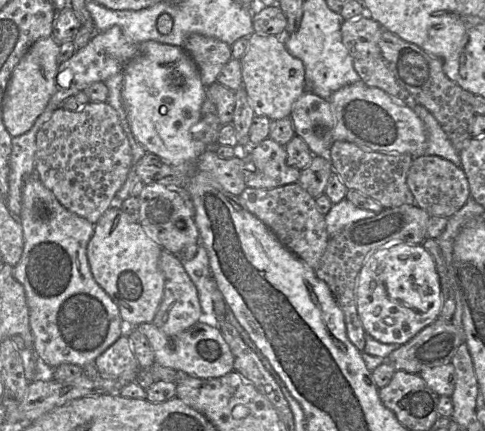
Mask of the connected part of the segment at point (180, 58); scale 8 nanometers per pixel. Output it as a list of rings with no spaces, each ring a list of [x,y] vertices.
[[[148,40],[139,45],[139,52],[123,68],[122,102],[135,139],[144,149],[168,164],[178,165],[195,160],[209,146],[193,137],[191,128],[201,118],[201,107],[207,98],[197,65],[182,47]]]

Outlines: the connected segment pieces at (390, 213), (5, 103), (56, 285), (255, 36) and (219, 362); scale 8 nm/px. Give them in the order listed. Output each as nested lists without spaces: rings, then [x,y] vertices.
[[[416,204],[387,208],[372,218],[348,225],[329,238],[320,263],[314,270],[316,276],[328,285],[343,311],[347,336],[361,353],[365,348],[365,331],[357,312],[356,283],[363,264],[368,256],[378,248],[400,242],[422,244],[427,238],[426,231],[430,217],[428,212]]]
[[[52,36],[38,39],[14,68],[2,100],[2,120],[12,137],[26,133],[45,110],[54,91],[59,51],[60,43]]]
[[[36,173],[31,174],[23,186],[19,221],[23,229],[24,248],[20,261],[13,266],[13,276],[25,290],[36,355],[50,367],[62,363],[83,367],[95,361],[122,334],[129,337],[118,306],[95,281],[90,269],[87,245],[93,235],[94,224],[66,209]]]
[[[253,32],[248,39],[247,51],[240,59],[240,62],[243,87],[247,92],[249,103],[255,115],[266,116],[270,120],[290,117],[294,103],[305,92],[305,68],[303,62],[289,53],[282,37]]]
[[[198,321],[175,336],[166,335],[152,322],[141,323],[135,328],[143,333],[151,344],[155,364],[199,378],[217,378],[234,370],[233,354],[218,326]]]

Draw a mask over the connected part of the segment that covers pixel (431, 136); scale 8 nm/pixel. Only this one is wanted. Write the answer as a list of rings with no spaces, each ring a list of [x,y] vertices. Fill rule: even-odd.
[[[419,104],[414,106],[412,110],[419,116],[425,126],[427,140],[423,154],[442,157],[461,167],[459,152],[454,148],[435,117]]]

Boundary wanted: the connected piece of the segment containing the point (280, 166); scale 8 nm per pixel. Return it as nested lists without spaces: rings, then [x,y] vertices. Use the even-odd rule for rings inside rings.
[[[267,137],[257,145],[250,145],[248,153],[255,164],[255,171],[246,177],[251,188],[276,188],[298,182],[301,170],[287,164],[285,147]]]

